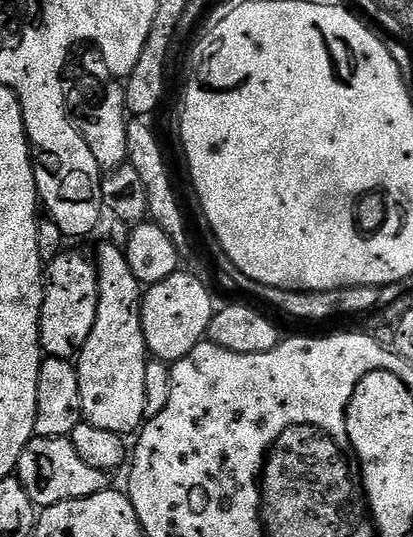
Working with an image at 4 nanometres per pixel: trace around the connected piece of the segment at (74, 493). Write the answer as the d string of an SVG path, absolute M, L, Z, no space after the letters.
M69 438L30 439L28 445L24 445L24 453L20 453L16 477L24 485L24 493L28 493L28 497L38 509L51 507L60 501L92 497L108 487L107 472L84 465Z

